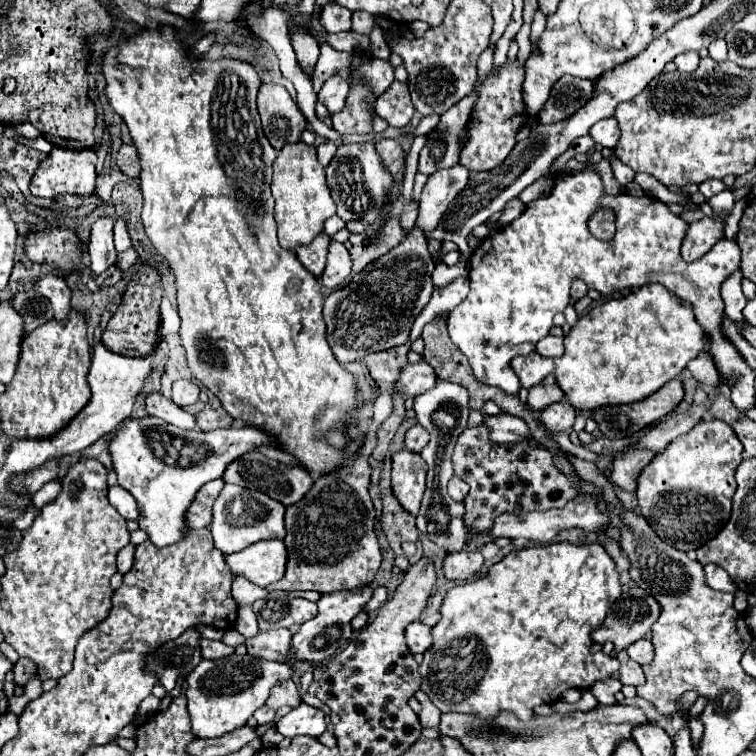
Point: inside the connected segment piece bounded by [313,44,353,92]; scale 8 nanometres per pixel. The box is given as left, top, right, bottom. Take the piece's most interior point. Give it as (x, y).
(330, 60)

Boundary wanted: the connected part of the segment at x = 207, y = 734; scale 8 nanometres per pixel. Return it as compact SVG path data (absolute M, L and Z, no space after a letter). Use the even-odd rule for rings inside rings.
M227 656L221 660L203 660L187 674L187 708L191 716L191 732L197 738L217 738L227 732L233 732L247 724L257 708L269 698L269 690L277 680L291 678L293 670L289 664L267 662L259 658L245 656Z

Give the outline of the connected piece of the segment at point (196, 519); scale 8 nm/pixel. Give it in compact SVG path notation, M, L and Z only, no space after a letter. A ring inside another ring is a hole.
M211 480L205 486L201 486L201 490L197 492L197 498L191 502L189 510L187 510L187 526L193 528L207 528L211 524L211 508L215 498L219 496L221 488L223 488L223 480Z

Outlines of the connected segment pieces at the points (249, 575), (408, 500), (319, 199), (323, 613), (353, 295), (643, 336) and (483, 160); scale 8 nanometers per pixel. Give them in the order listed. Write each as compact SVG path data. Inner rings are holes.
M261 540L237 554L225 558L233 574L241 574L257 586L269 586L283 578L287 548L283 540Z
M409 450L395 452L391 456L391 490L401 508L411 516L417 514L425 492L427 466L419 454Z
M305 142L285 144L279 150L273 162L271 194L275 198L277 238L285 250L295 250L297 246L313 242L313 238L323 232L325 220L335 214L335 202L325 182L325 168L317 162L315 146L307 146Z
M365 586L363 590L339 590L333 594L321 594L317 600L319 614L309 622L299 626L299 632L293 634L293 658L295 662L323 662L337 654L353 636L351 618L357 616L363 604L373 596L373 590Z
M414 226L409 236L387 256L369 264L347 286L325 298L323 320L327 324L327 342L341 364L349 364L369 352L389 350L409 342L409 332L431 298L434 286L447 286L457 276L469 274L469 256L461 256L457 266L433 262L423 230ZM433 268L435 270L433 271ZM431 272L432 277L431 277Z
M641 286L627 296L597 304L577 320L565 336L565 354L555 358L555 378L565 392L565 400L575 408L593 410L605 404L633 404L651 396L663 384L679 376L687 368L689 360L705 350L705 340L705 330L701 330L701 324L695 320L687 302L669 294L665 286Z
M507 62L499 72L489 74L487 80L479 88L477 104L471 112L471 130L469 130L469 142L461 150L461 164L467 170L491 170L499 166L507 154L515 146L515 134L527 120L527 110L523 104L523 78L525 70L519 66L519 62Z

